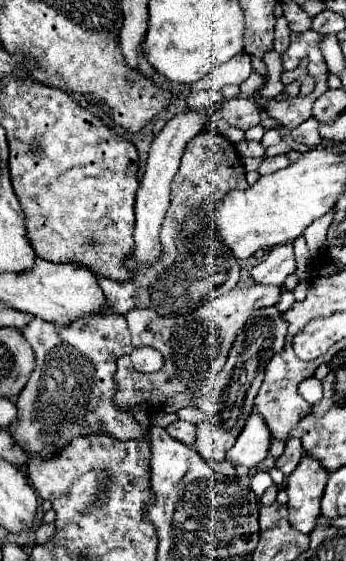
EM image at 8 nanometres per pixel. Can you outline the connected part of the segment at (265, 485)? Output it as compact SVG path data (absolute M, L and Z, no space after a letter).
M259 471L259 473L251 479L251 489L255 491L257 497L261 497L261 495L265 493L265 489L269 489L271 485L273 485L273 481L271 481L271 477L269 477L267 471Z

